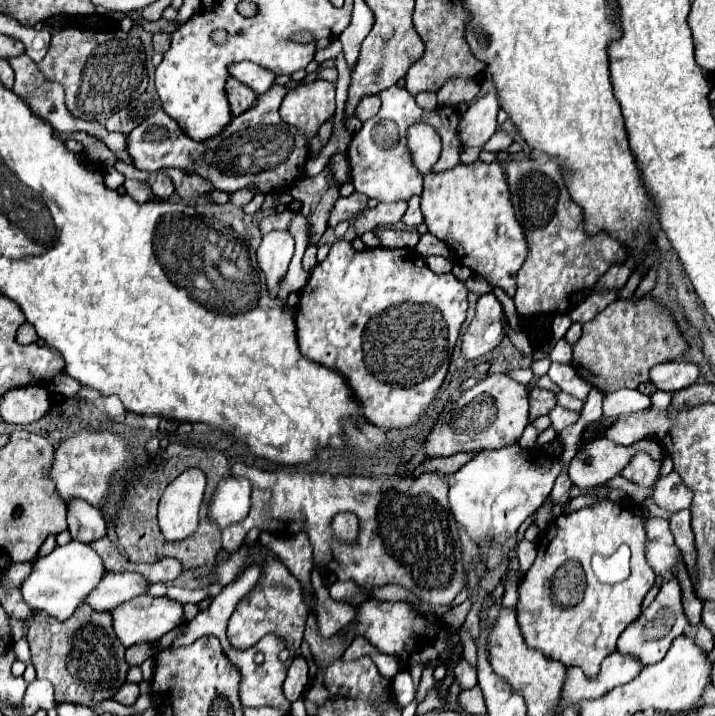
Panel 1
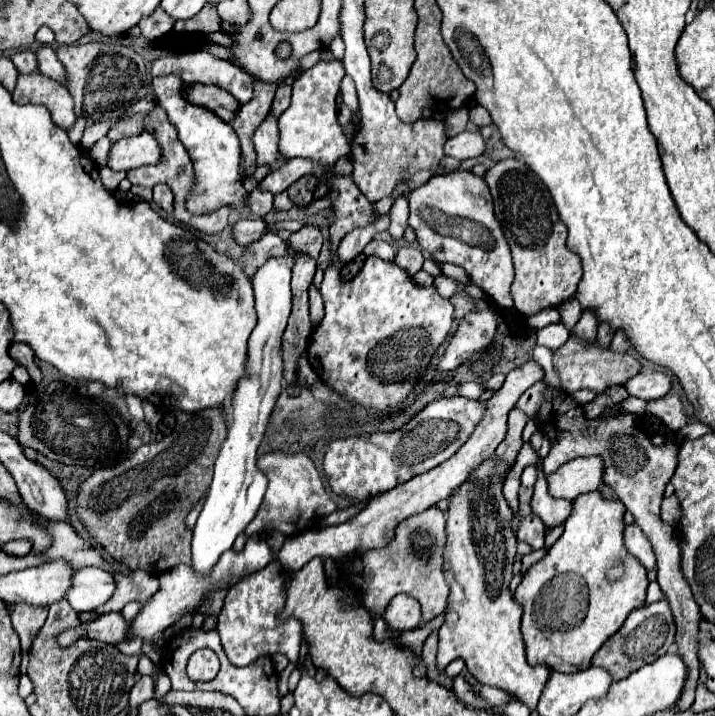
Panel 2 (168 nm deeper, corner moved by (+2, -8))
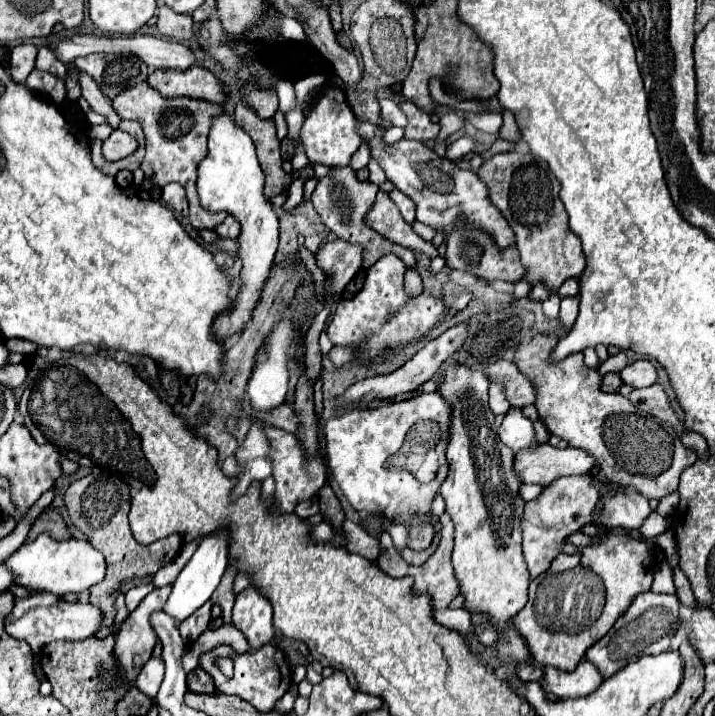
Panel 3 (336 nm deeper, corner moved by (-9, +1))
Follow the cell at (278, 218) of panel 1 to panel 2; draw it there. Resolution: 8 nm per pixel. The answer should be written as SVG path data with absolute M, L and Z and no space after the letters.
M260 218L236 220L232 224L232 238L242 246L248 246L248 244L260 240L264 234L266 234L266 222Z

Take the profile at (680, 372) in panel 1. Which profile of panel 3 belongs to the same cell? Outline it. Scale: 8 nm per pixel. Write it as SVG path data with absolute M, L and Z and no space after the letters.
M633 361L621 371L621 379L631 387L649 387L657 383L657 367L651 361Z

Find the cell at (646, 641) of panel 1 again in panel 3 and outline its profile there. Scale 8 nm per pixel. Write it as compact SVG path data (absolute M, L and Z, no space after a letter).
M643 593L637 595L631 607L619 617L619 621L613 625L613 629L597 641L585 655L597 669L603 673L603 677L615 675L619 669L623 669L627 663L637 661L645 655L659 655L669 649L671 639L675 635L677 623L679 623L679 599L677 595L657 595L657 593Z

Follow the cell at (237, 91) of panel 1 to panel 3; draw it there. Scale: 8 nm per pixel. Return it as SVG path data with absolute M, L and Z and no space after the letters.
M203 67L187 69L187 71L159 69L149 75L147 83L167 99L193 97L193 99L205 99L217 105L223 105L227 101L225 85L211 71Z

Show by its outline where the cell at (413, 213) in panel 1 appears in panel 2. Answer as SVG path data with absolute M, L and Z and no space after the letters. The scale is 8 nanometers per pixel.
M398 196L390 210L388 232L392 234L392 238L402 238L406 226L408 226L408 200L406 196Z

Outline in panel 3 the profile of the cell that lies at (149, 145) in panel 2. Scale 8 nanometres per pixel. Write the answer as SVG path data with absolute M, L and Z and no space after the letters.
M115 129L111 133L111 137L107 141L103 141L103 155L107 161L119 161L119 159L135 153L137 147L139 147L139 141L133 135L129 135L121 129Z

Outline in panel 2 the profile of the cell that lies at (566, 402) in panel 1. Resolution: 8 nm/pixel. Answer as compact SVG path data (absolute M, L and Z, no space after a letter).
M536 382L534 386L530 386L530 388L520 396L518 408L520 408L528 418L534 418L534 414L538 412L538 408L540 408L540 404L542 404L542 390L544 390L544 382Z

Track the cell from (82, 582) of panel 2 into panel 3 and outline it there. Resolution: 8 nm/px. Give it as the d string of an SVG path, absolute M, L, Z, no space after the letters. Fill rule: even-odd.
M39 535L35 541L21 545L7 561L7 567L17 575L15 583L25 585L39 591L49 591L53 595L65 595L65 593L81 593L91 589L93 585L101 583L105 577L105 557L101 551L97 551L91 543L71 539L71 541L53 541L47 535ZM77 579L77 583L73 583ZM83 581L83 585L81 585Z

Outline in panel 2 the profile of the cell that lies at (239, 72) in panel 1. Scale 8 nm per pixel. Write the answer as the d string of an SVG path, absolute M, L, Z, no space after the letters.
M190 52L190 54L168 54L168 56L162 56L162 58L156 58L150 66L150 76L156 78L156 76L168 76L168 74L178 74L186 84L196 84L196 82L202 82L202 84L214 84L218 88L224 88L228 90L240 104L248 102L250 100L250 94L252 94L252 78L242 70L238 68L236 64L228 62L228 60L220 60L208 52Z

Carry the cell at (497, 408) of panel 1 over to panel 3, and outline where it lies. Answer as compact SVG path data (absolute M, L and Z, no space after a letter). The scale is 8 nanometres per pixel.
M435 391L399 403L385 403L377 409L343 413L341 417L329 419L325 427L329 467L347 501L361 513L361 517L379 513L395 519L397 523L413 521L413 527L409 531L409 549L427 549L433 541L433 527L423 521L423 515L429 513L429 505L439 485L443 483L443 477L447 477L445 451L449 445L451 419L453 419L451 403L441 393Z

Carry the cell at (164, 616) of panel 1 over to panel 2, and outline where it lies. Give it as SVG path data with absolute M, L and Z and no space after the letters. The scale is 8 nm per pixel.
M110 612L90 622L82 622L80 626L76 626L76 630L64 630L64 634L56 638L56 642L60 642L60 646L72 646L76 638L92 638L98 642L114 644L124 640L128 630L130 630L130 622L126 622L120 612Z

